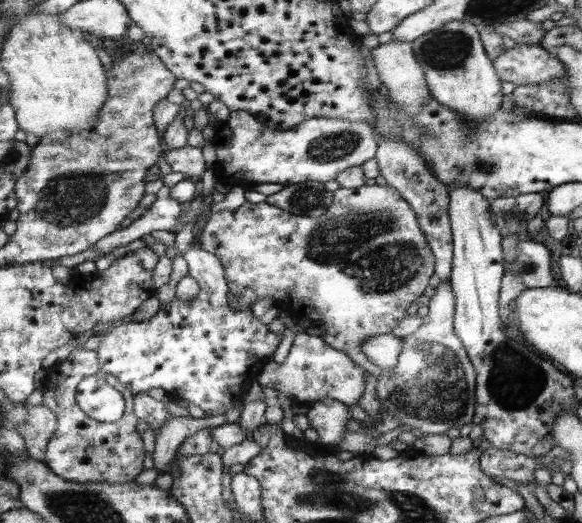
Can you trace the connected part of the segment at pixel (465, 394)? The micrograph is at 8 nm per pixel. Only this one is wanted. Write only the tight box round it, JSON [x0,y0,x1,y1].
[376,283,478,434]

